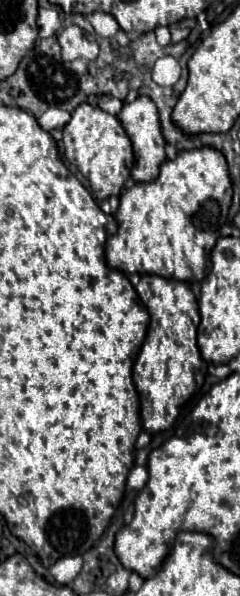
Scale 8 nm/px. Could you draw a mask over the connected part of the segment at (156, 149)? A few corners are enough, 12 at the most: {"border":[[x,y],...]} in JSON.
{"border":[[148,96],[118,114],[136,162],[134,182],[152,182],[166,162],[166,140]]}

